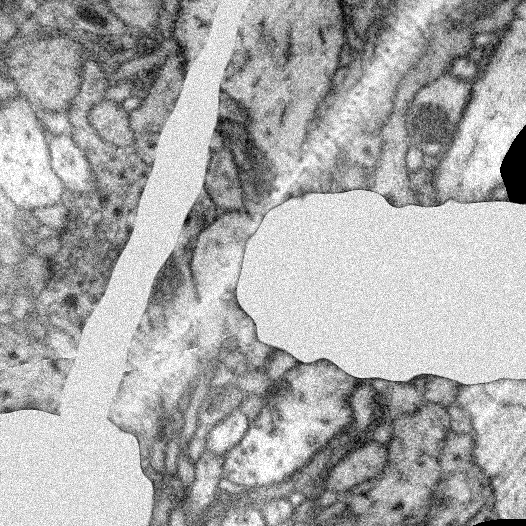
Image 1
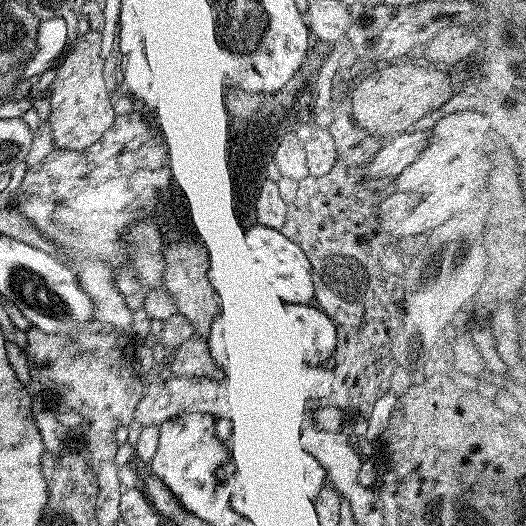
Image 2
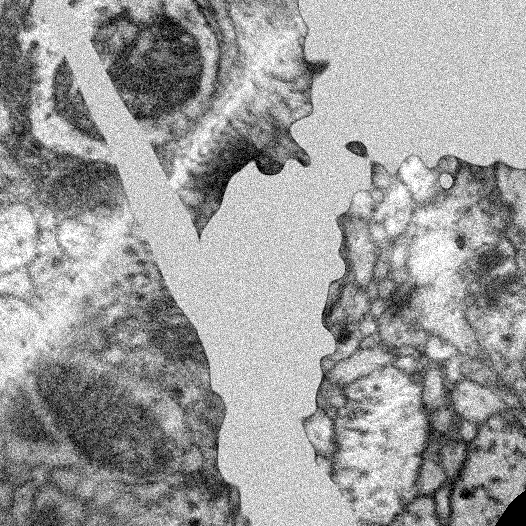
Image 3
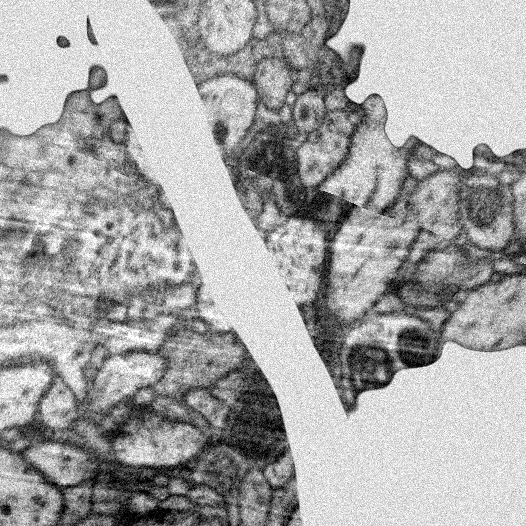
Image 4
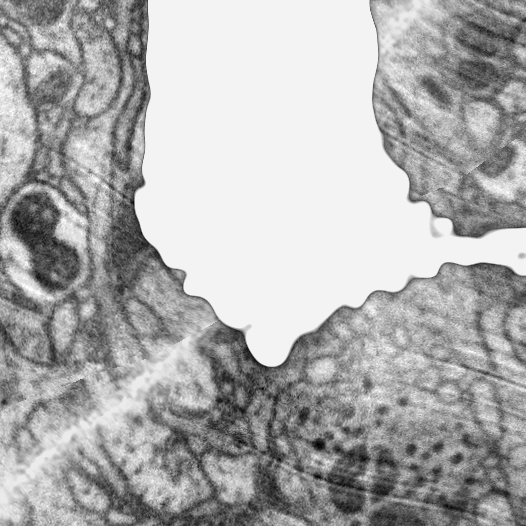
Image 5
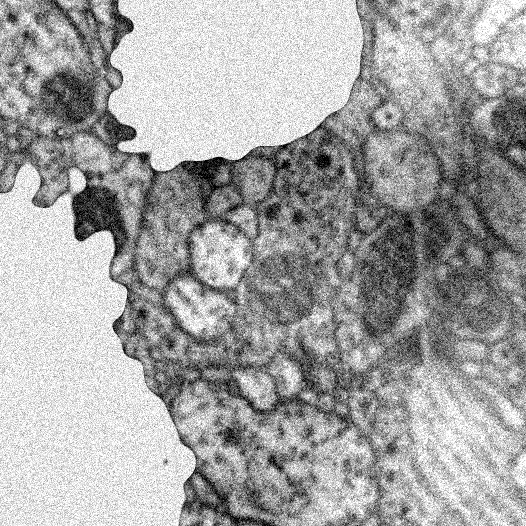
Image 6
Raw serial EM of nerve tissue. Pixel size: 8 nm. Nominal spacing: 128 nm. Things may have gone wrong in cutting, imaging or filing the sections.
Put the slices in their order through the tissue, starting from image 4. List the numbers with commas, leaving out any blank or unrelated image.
4, 5, 1, 2, 3, 6

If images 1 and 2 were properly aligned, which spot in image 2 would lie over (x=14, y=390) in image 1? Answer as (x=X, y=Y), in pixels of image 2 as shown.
(x=469, y=440)

